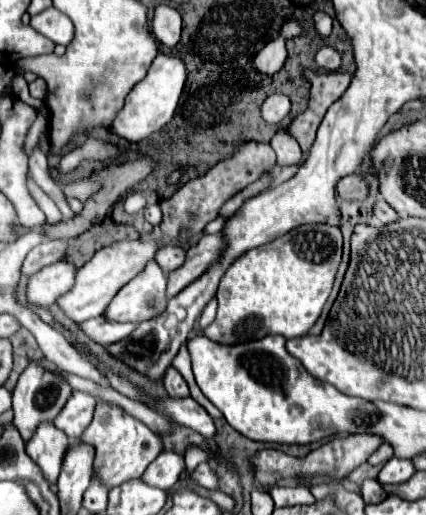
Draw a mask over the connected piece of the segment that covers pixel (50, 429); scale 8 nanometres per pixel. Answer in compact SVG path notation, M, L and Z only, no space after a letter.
M41 424L35 436L25 446L29 458L41 468L45 480L55 484L61 472L65 452L69 450L69 438L53 424Z

